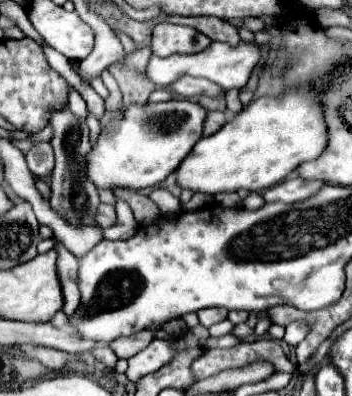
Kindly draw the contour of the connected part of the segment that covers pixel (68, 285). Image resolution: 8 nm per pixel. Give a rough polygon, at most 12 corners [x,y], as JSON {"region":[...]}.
{"region":[[59,240],[57,276],[63,312],[71,316],[79,306],[79,262]]}

